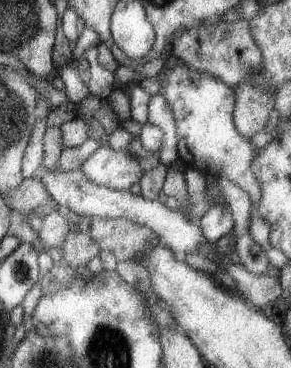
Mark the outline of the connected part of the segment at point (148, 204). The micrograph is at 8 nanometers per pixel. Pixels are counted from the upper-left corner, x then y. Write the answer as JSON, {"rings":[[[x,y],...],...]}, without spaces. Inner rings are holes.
{"rings":[[[57,169],[48,170],[39,176],[39,180],[46,188],[52,204],[67,207],[78,217],[124,218],[141,226],[145,225],[153,231],[164,247],[173,251],[177,256],[181,257],[187,252],[196,250],[196,246],[203,239],[198,225],[189,222],[179,210],[167,208],[166,205],[160,204],[156,197],[149,200],[144,199],[140,194],[131,194],[129,189],[108,189],[94,185],[85,178],[80,169],[67,172],[59,172]]]}

